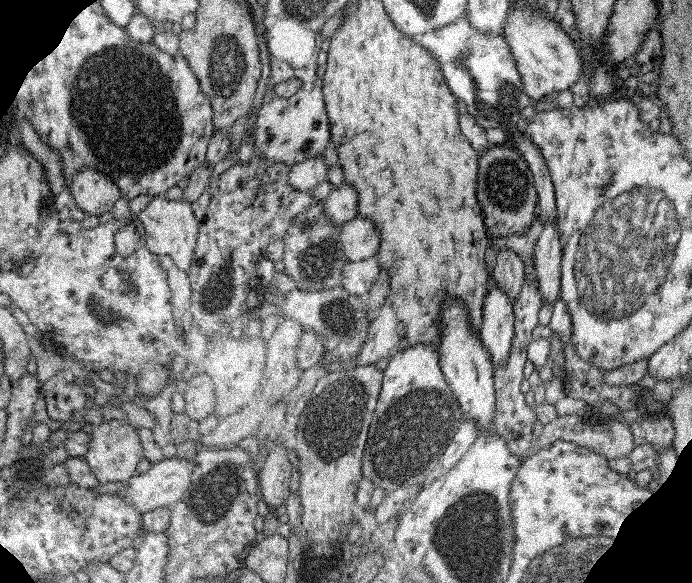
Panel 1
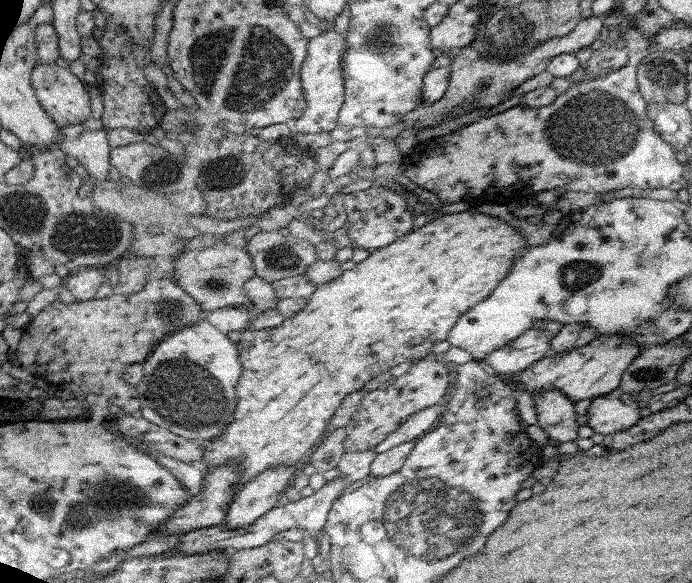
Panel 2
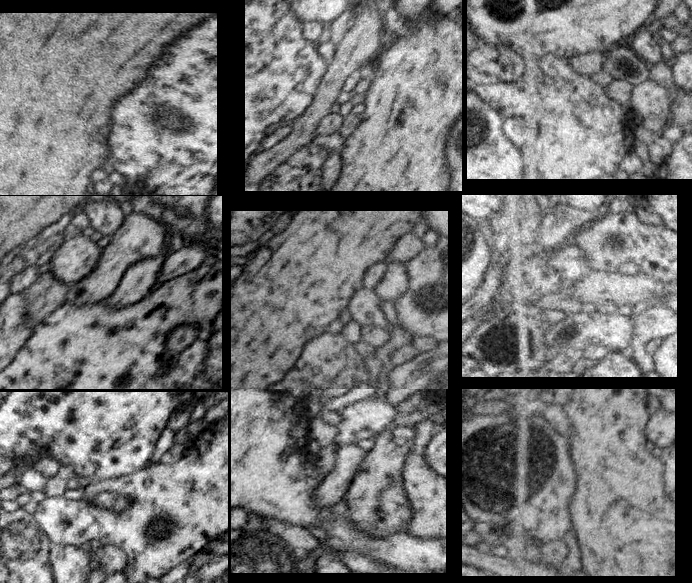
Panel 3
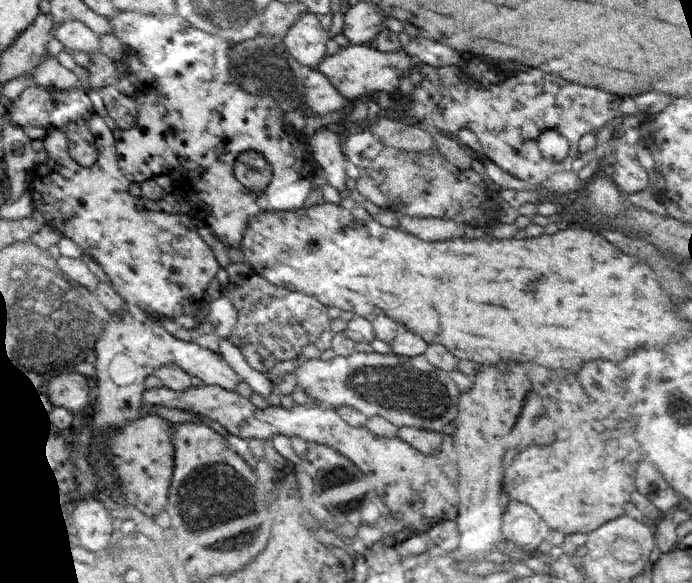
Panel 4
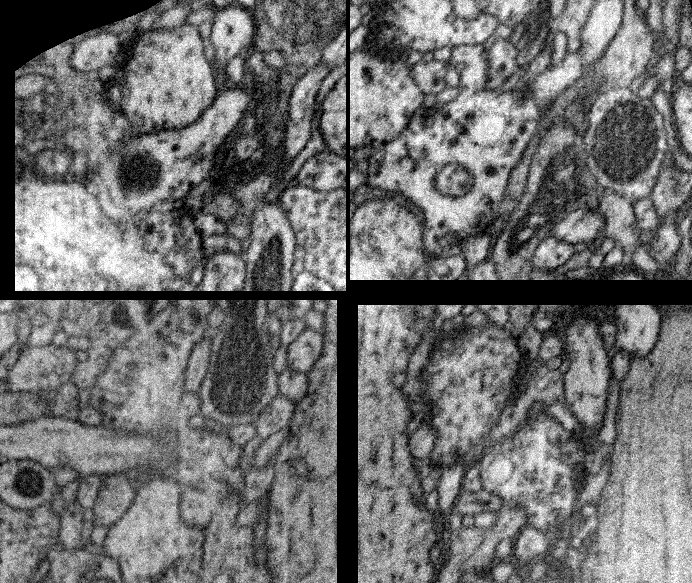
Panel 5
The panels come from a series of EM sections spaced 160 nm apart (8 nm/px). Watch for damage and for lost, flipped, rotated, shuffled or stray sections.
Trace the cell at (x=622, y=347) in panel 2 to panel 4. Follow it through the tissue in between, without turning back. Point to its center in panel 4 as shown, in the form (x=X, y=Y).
(x=357, y=70)

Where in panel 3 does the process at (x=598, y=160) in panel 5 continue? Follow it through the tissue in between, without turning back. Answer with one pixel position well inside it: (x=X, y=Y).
(x=3, y=342)

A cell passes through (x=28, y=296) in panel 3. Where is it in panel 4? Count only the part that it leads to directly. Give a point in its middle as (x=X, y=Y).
(x=277, y=18)

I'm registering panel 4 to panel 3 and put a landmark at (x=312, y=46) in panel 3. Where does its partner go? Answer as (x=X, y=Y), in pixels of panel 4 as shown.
(x=570, y=153)

